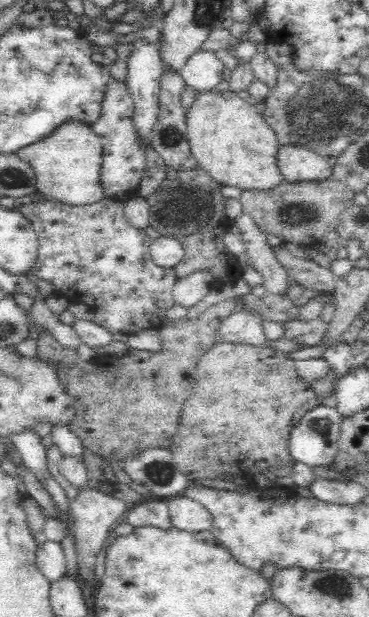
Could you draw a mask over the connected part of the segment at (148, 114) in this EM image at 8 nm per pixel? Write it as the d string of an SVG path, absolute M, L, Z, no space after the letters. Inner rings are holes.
M135 40L129 45L131 45L131 52L129 52L126 60L128 73L125 81L134 100L135 130L141 138L149 138L159 114L160 78L167 68L163 63L163 57L160 55L159 46L151 45L149 40Z

